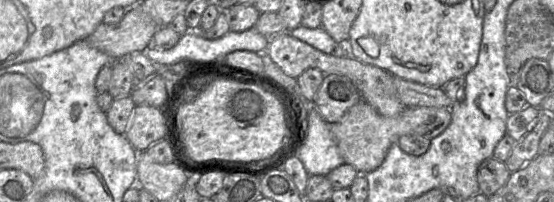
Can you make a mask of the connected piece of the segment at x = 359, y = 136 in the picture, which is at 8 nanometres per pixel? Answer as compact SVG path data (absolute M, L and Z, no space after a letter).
M360 100L344 114L340 121L331 125L331 132L344 162L352 165L359 174L366 174L377 169L384 161L390 146L397 143L403 135L419 135L432 140L443 133L451 122L450 108L408 107L393 117L380 115L371 105Z

